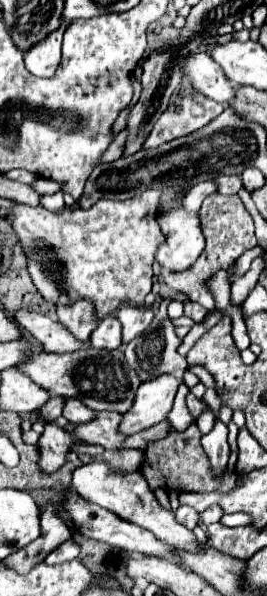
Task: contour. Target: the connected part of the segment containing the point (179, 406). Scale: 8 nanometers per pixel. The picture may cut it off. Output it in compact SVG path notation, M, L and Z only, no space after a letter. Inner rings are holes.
M180 387L178 389L178 395L176 395L176 401L174 401L174 407L168 415L168 421L174 425L174 429L178 431L186 431L188 425L194 425L196 419L192 419L188 407L186 407L186 395L188 395L188 387Z

